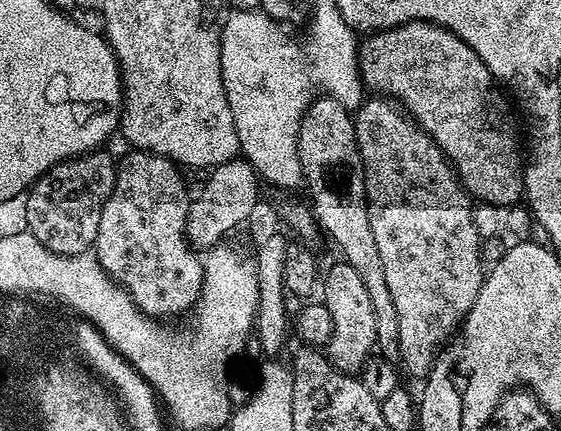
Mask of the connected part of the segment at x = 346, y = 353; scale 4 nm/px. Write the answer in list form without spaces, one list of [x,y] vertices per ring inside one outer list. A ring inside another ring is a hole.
[[[337,263],[330,269],[330,274],[325,274],[324,280],[320,285],[321,304],[328,307],[328,315],[332,315],[332,335],[330,341],[324,346],[324,352],[329,357],[330,362],[334,364],[342,373],[354,375],[361,370],[362,366],[370,360],[375,352],[378,340],[376,339],[376,311],[372,311],[372,298],[368,296],[368,287],[360,280],[360,275],[351,265]]]

